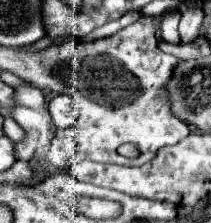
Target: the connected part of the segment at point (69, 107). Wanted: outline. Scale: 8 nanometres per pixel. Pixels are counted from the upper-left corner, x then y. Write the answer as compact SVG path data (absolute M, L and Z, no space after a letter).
M58 94L48 102L48 110L52 116L52 122L56 128L68 128L76 122L78 110L72 104L72 98L68 94Z

